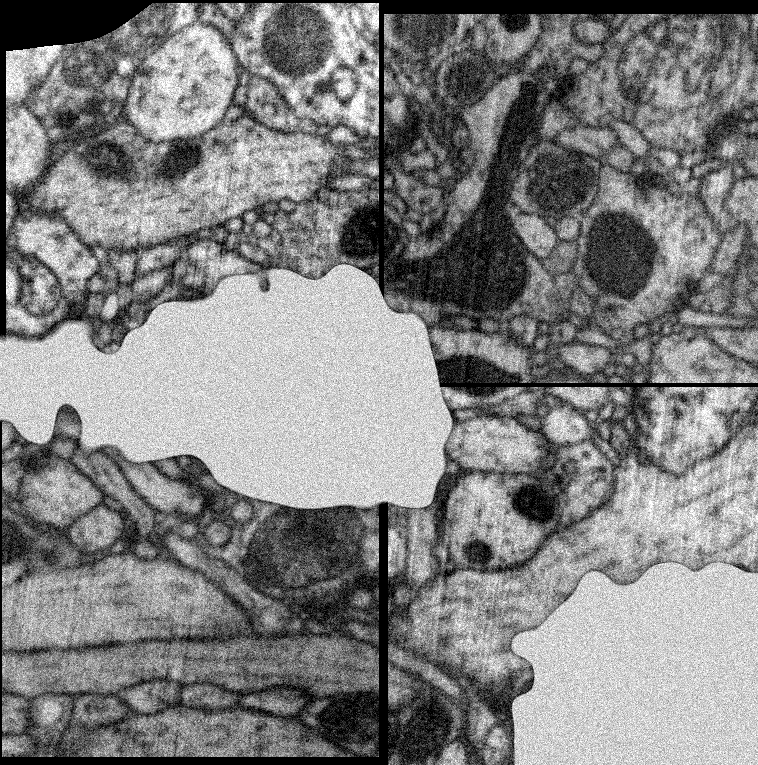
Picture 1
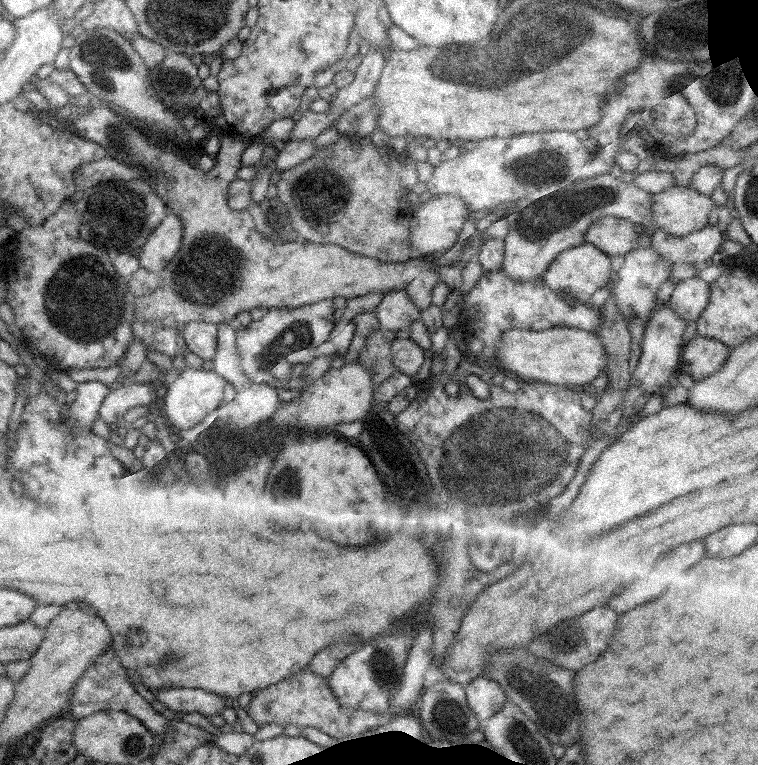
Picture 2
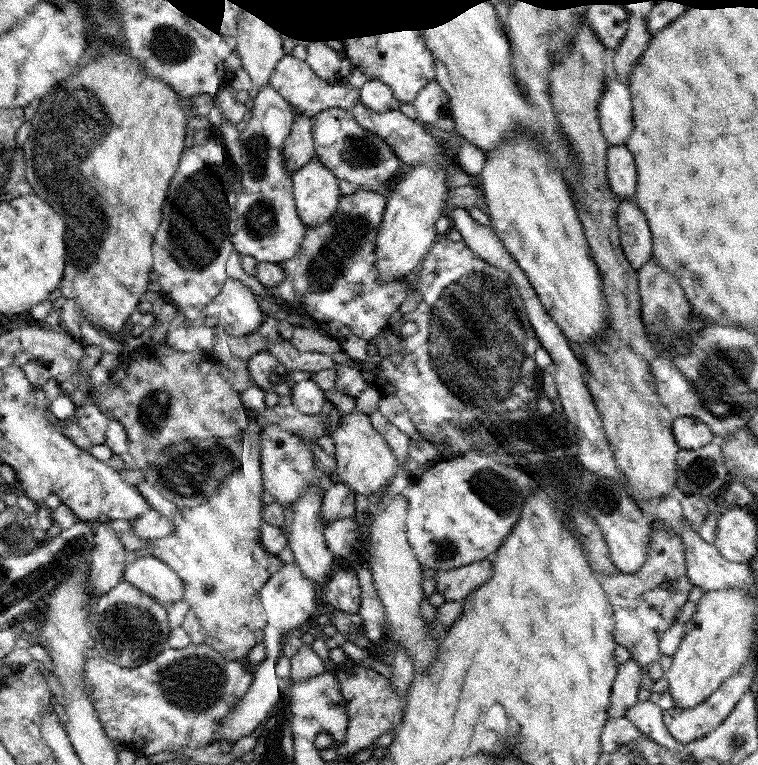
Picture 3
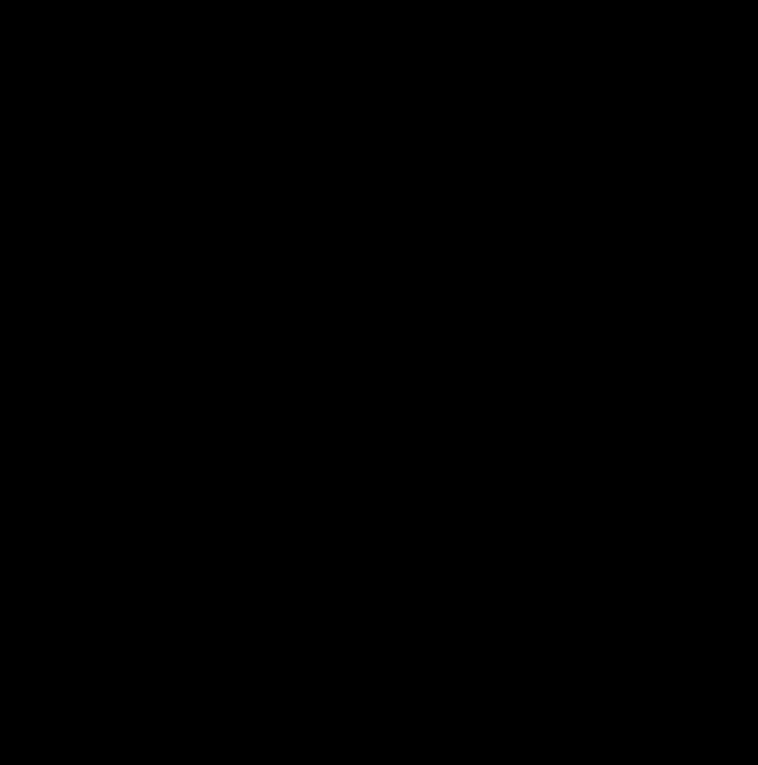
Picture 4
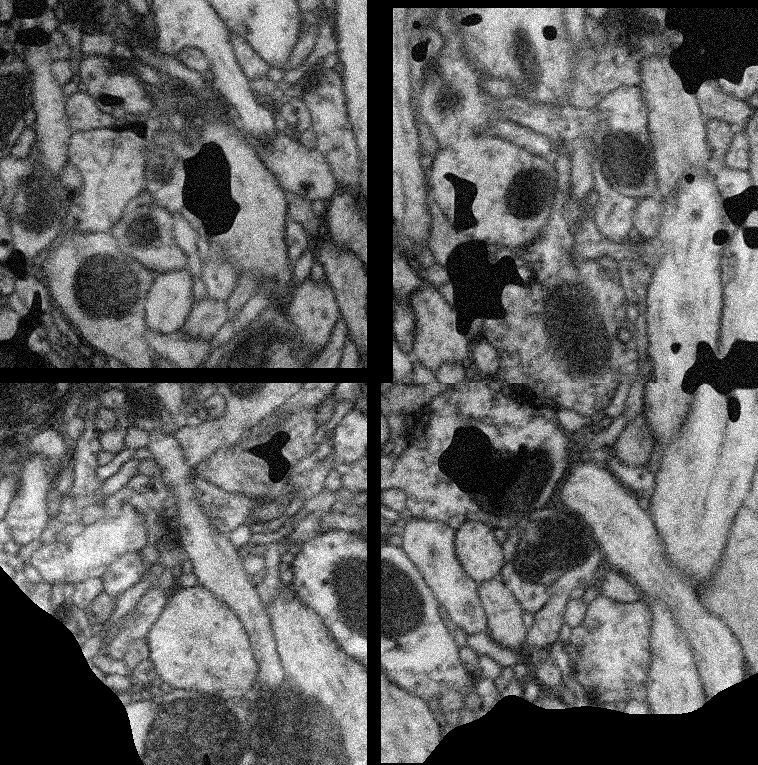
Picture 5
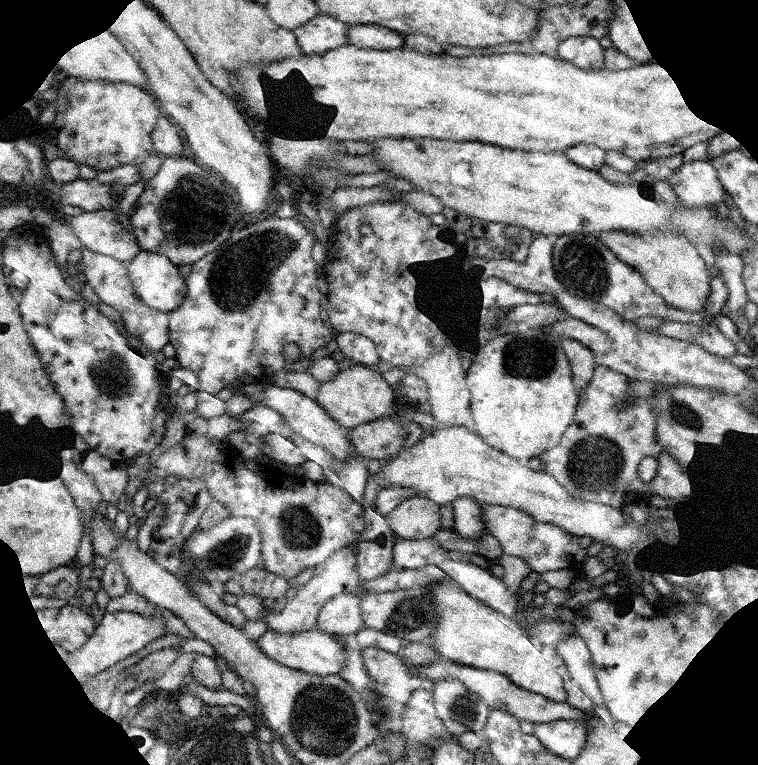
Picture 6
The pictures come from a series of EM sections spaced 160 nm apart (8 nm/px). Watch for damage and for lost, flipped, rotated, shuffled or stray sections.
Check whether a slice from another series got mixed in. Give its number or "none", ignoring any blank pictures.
none

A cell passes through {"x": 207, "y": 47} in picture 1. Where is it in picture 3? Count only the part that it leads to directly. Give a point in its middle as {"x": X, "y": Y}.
{"x": 17, "y": 254}

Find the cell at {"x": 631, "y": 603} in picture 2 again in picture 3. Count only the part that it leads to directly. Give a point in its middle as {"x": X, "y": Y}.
{"x": 636, "y": 241}

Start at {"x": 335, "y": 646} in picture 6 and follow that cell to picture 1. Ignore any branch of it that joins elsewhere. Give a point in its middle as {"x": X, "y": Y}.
{"x": 537, "y": 236}

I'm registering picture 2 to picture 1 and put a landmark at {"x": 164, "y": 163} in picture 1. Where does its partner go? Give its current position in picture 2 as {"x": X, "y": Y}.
{"x": 479, "y": 63}

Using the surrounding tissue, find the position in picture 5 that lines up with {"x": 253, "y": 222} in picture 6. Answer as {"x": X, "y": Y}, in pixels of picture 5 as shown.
{"x": 560, "y": 486}

